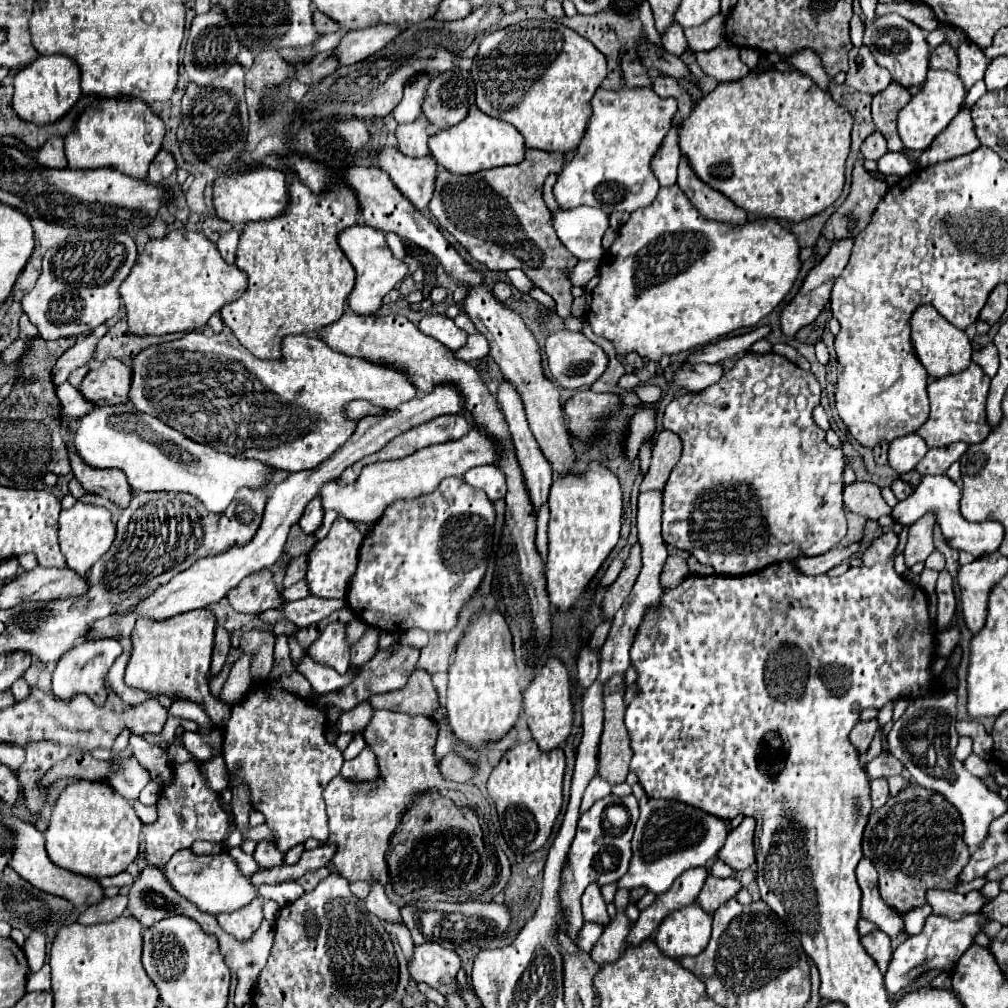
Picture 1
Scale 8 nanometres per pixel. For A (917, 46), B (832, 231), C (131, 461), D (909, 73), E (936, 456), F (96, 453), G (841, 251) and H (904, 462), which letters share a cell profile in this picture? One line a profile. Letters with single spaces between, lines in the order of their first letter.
A D
B
C F
E
G
H

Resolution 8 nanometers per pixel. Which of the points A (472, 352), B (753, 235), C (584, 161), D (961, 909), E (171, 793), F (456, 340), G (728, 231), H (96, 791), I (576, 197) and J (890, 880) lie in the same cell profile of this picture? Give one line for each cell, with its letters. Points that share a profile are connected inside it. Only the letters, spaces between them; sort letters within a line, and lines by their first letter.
A
B G
C I
D
E
F
H
J

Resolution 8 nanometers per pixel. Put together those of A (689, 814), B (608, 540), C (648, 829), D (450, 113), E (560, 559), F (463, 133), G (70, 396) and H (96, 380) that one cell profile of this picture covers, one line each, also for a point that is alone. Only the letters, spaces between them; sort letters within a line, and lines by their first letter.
A C
B E
D
F
G
H

